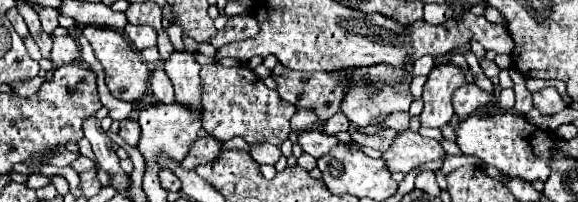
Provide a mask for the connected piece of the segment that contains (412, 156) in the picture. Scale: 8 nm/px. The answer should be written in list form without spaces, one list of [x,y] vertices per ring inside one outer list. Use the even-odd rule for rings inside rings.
[[[406,130],[396,136],[394,144],[382,154],[382,158],[386,160],[390,172],[408,174],[426,162],[444,160],[446,152],[438,140],[422,138],[418,132]]]

